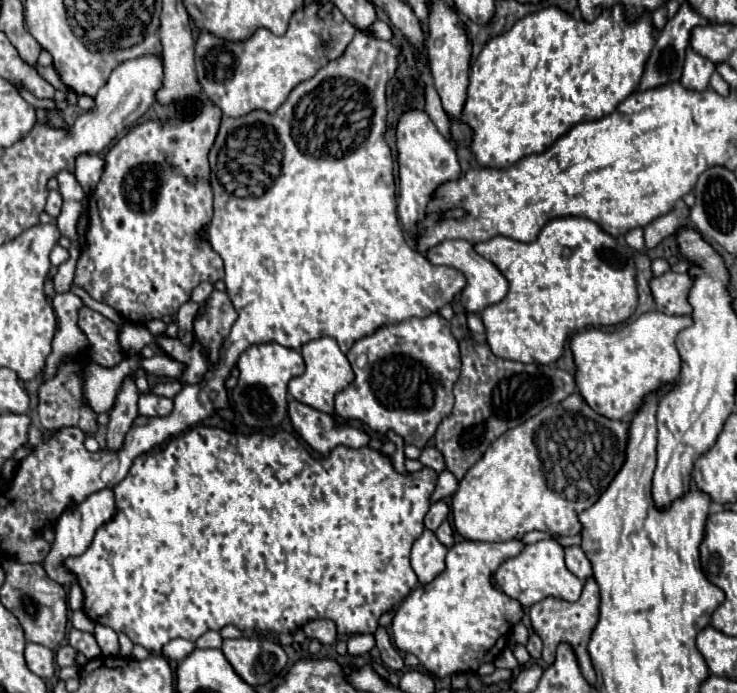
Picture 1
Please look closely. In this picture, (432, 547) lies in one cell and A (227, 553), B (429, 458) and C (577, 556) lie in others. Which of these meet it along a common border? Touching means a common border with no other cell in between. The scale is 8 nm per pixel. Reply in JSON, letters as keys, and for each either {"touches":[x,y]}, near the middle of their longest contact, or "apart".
{"A":{"touches":[410,556]},"B":"apart","C":"apart"}

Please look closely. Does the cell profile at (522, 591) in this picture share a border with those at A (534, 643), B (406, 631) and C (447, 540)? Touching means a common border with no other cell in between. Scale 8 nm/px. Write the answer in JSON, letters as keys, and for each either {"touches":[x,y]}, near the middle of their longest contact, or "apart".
{"A":"apart","B":{"touches":[511,597]},"C":"apart"}

